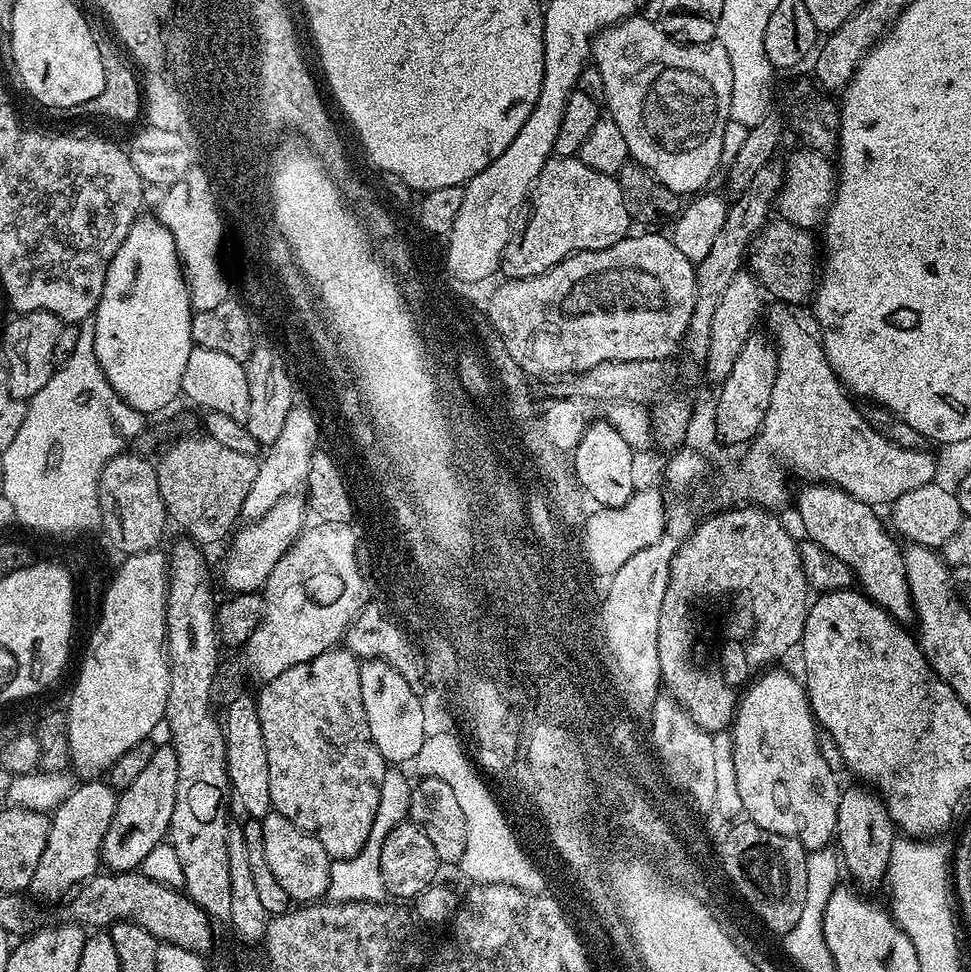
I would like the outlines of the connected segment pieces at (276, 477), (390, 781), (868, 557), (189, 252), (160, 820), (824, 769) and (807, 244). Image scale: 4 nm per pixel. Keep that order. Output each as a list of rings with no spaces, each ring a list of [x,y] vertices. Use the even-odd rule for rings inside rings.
[[[293,410],[286,414],[286,426],[282,426],[282,434],[278,434],[278,442],[274,442],[267,449],[268,452],[259,461],[260,469],[254,474],[254,483],[250,485],[250,494],[246,494],[246,502],[242,502],[241,517],[251,522],[262,518],[274,502],[278,502],[283,496],[291,496],[296,488],[305,483],[310,470],[310,462],[318,451],[316,445],[316,430],[318,432],[318,420],[311,411],[299,412]]]
[[[389,767],[382,778],[382,790],[378,790],[378,814],[374,814],[374,826],[370,826],[370,838],[366,838],[366,846],[358,854],[345,860],[333,860],[330,866],[330,884],[327,899],[333,904],[342,902],[380,902],[385,899],[384,883],[380,863],[382,862],[382,842],[386,842],[386,834],[399,824],[409,819],[410,794],[412,784],[403,776],[401,769]]]
[[[808,482],[801,488],[804,489],[796,500],[796,512],[804,527],[803,535],[848,564],[855,576],[855,583],[879,608],[889,612],[895,620],[911,621],[914,607],[906,578],[906,556],[900,553],[896,545],[897,537],[886,524],[884,529],[883,522],[876,517],[877,509],[832,484]]]
[[[193,171],[187,178],[176,184],[167,185],[164,201],[160,204],[158,218],[170,230],[176,240],[176,252],[188,282],[188,294],[196,312],[214,310],[218,302],[229,299],[228,280],[224,277],[224,268],[220,265],[220,239],[224,228],[220,225],[220,212],[216,209],[216,200],[212,197],[212,188],[208,185],[208,176],[204,172]]]
[[[161,743],[150,754],[150,762],[138,773],[138,778],[130,786],[126,786],[116,797],[114,816],[110,818],[110,826],[106,829],[106,838],[102,838],[100,858],[105,869],[112,872],[131,872],[139,869],[140,863],[154,850],[154,846],[165,843],[170,826],[170,814],[174,814],[174,794],[178,790],[178,754],[171,743]]]
[[[768,672],[760,676],[739,697],[736,715],[730,725],[732,732],[732,757],[730,763],[738,782],[738,794],[742,798],[743,815],[752,823],[774,834],[793,836],[802,842],[805,849],[829,847],[836,835],[838,802],[842,791],[837,773],[832,772],[823,757],[824,748],[816,737],[818,725],[808,705],[805,685],[795,680],[788,672]]]
[[[772,218],[750,242],[747,267],[773,301],[797,306],[813,299],[818,283],[818,240],[812,235],[809,229],[794,226],[789,220]]]

